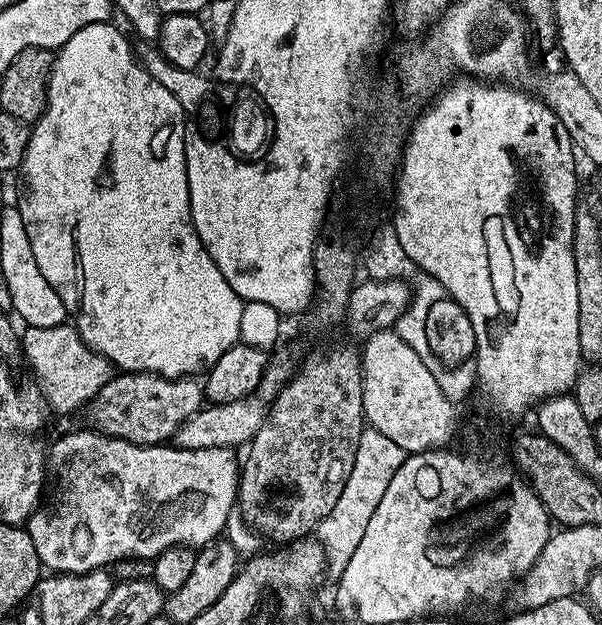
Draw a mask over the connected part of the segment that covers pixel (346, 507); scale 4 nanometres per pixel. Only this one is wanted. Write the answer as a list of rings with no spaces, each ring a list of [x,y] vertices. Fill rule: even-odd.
[[[369,425],[363,427],[360,445],[356,445],[356,462],[352,465],[352,474],[348,476],[332,513],[320,521],[316,532],[316,538],[326,554],[326,570],[331,580],[338,580],[344,569],[348,569],[348,561],[352,561],[352,553],[356,553],[356,548],[360,546],[364,529],[368,529],[368,521],[372,521],[372,513],[376,513],[376,505],[380,505],[392,477],[396,477],[396,469],[404,465],[407,454],[407,451],[400,449],[400,445],[384,437],[384,433]]]

